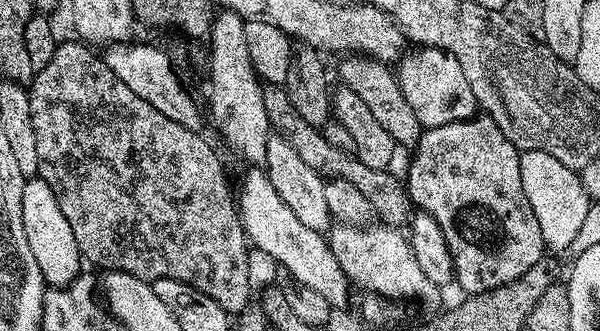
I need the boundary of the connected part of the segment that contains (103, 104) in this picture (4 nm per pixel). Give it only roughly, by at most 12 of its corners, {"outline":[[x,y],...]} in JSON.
{"outline":[[87,43],[30,87],[38,176],[100,270],[229,315],[250,245],[216,152]]}

